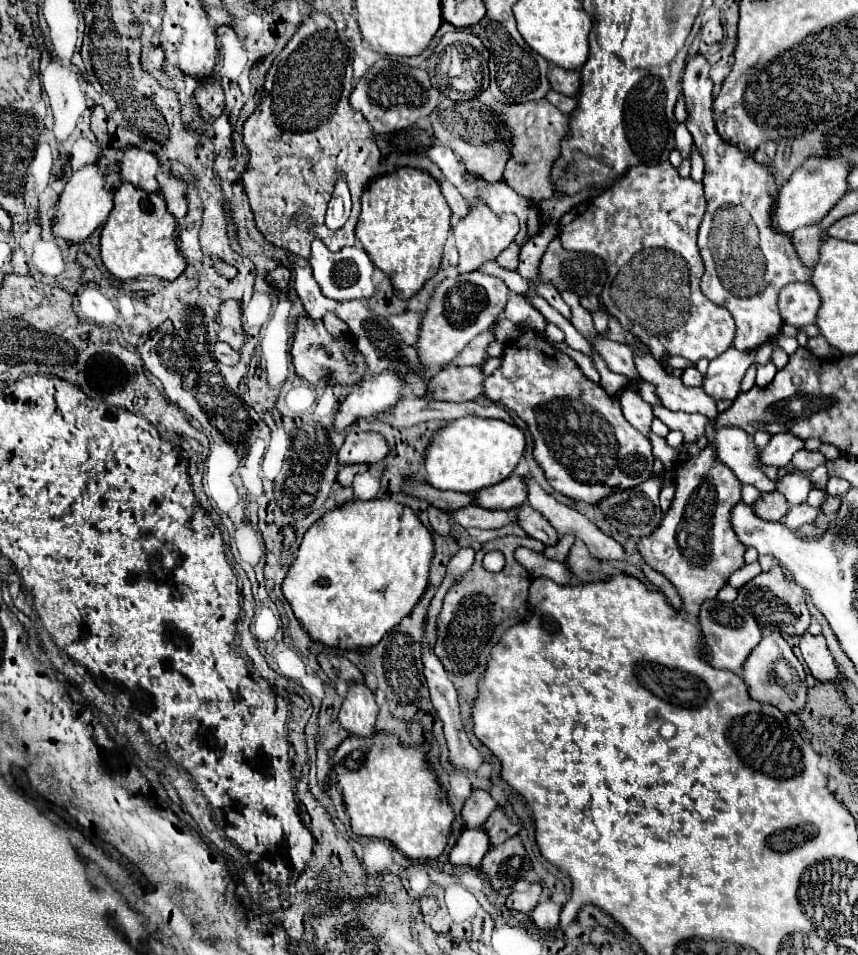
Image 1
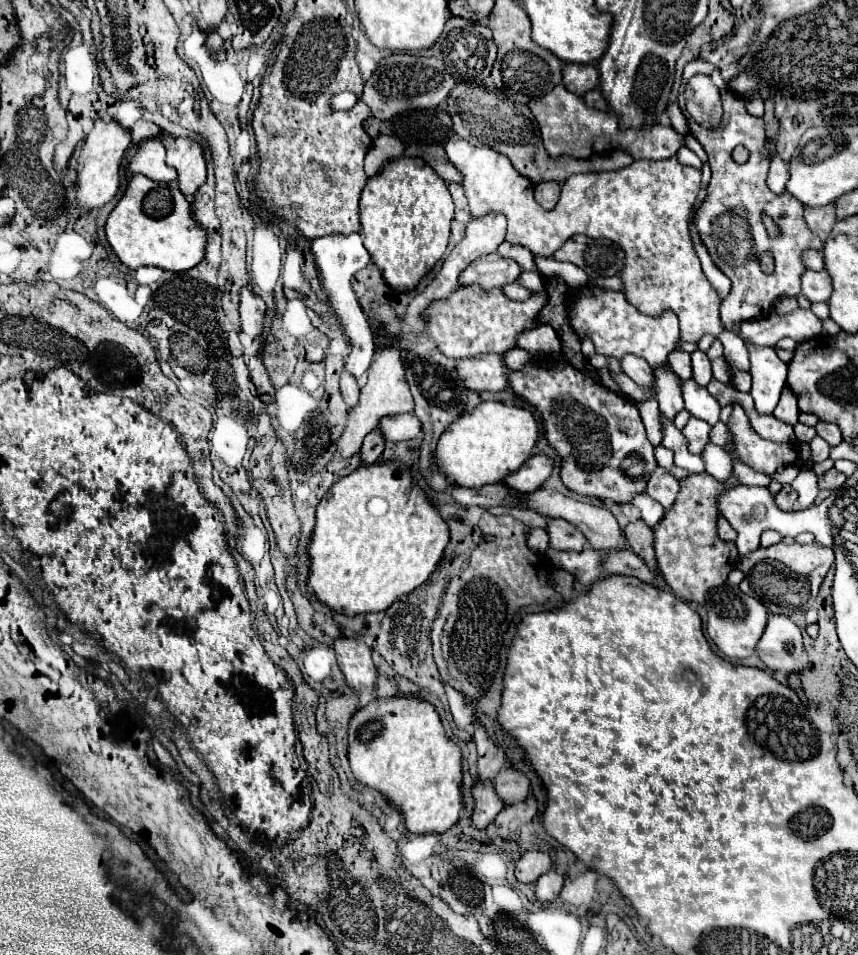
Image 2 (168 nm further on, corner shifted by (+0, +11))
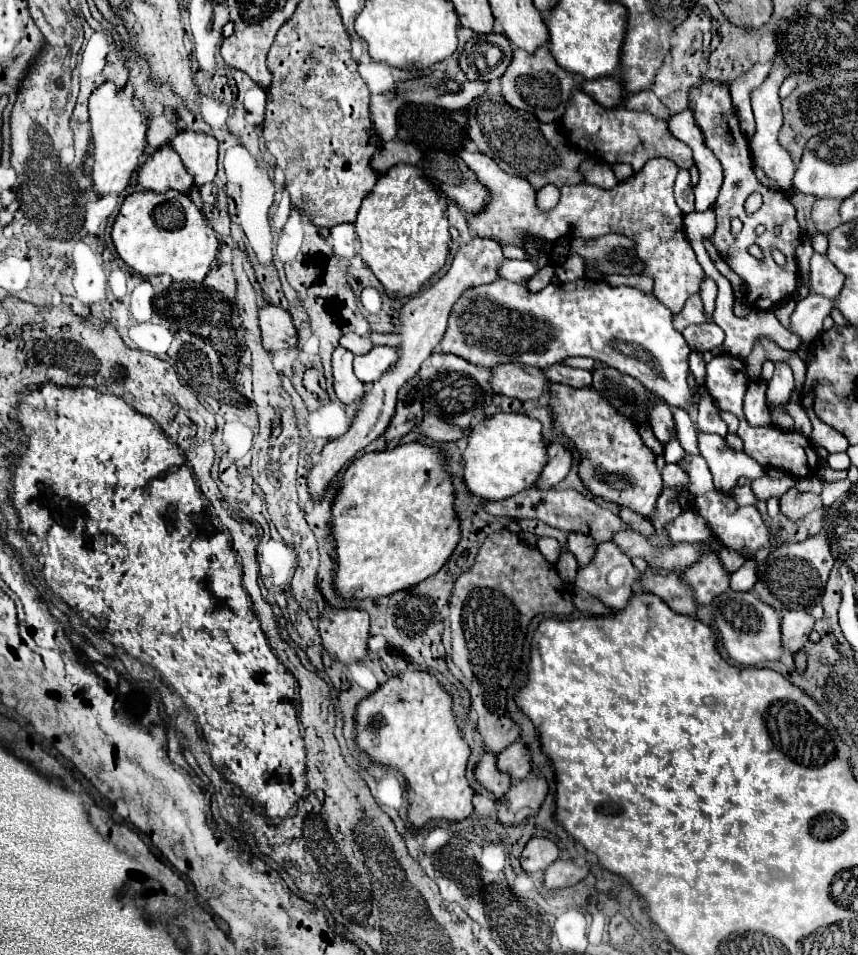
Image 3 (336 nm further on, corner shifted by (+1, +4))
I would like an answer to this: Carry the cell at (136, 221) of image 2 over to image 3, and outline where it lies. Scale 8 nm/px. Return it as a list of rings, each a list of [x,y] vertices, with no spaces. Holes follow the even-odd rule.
[[[172,189],[166,193],[136,191],[128,195],[114,221],[112,241],[118,255],[140,275],[168,273],[174,281],[190,283],[204,281],[218,251],[218,239],[202,211],[188,195]]]

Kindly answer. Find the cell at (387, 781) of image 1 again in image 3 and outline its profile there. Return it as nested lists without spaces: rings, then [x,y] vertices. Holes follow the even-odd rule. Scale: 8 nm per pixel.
[[[400,671],[392,675],[384,685],[380,685],[374,693],[364,697],[356,709],[356,723],[358,735],[356,743],[360,751],[366,751],[376,763],[398,769],[404,777],[408,787],[416,793],[414,801],[410,803],[408,817],[416,827],[426,825],[432,819],[448,819],[460,821],[472,813],[472,797],[474,789],[466,779],[466,763],[470,757],[470,747],[460,735],[456,725],[456,717],[452,711],[452,697],[446,687],[440,685],[438,677],[426,671]]]

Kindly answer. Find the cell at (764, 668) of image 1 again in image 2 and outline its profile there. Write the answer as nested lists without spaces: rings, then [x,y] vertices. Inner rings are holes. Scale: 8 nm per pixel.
[[[769,616],[757,646],[757,656],[773,674],[785,678],[801,674],[807,666],[807,654],[797,624],[787,616]]]

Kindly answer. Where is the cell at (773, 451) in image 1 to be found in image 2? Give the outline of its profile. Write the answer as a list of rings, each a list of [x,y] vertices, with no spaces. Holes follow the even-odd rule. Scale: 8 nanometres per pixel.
[[[783,388],[783,394],[781,394],[781,400],[773,412],[773,416],[785,424],[791,424],[795,426],[799,422],[799,408],[797,408],[797,396],[789,390],[789,388]]]

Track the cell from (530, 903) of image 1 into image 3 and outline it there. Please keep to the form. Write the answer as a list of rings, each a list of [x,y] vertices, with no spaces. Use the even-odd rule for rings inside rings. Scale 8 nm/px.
[[[532,837],[520,857],[520,863],[526,871],[546,869],[554,859],[558,859],[558,845],[548,837]]]

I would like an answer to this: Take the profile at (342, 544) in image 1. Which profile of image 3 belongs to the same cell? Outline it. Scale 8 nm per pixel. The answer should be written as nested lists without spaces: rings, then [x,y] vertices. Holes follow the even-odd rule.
[[[402,443],[390,449],[364,453],[344,473],[344,483],[332,505],[336,539],[336,589],[344,599],[376,599],[418,585],[434,575],[460,541],[460,519],[454,511],[454,483],[444,465],[444,453],[426,443]]]

